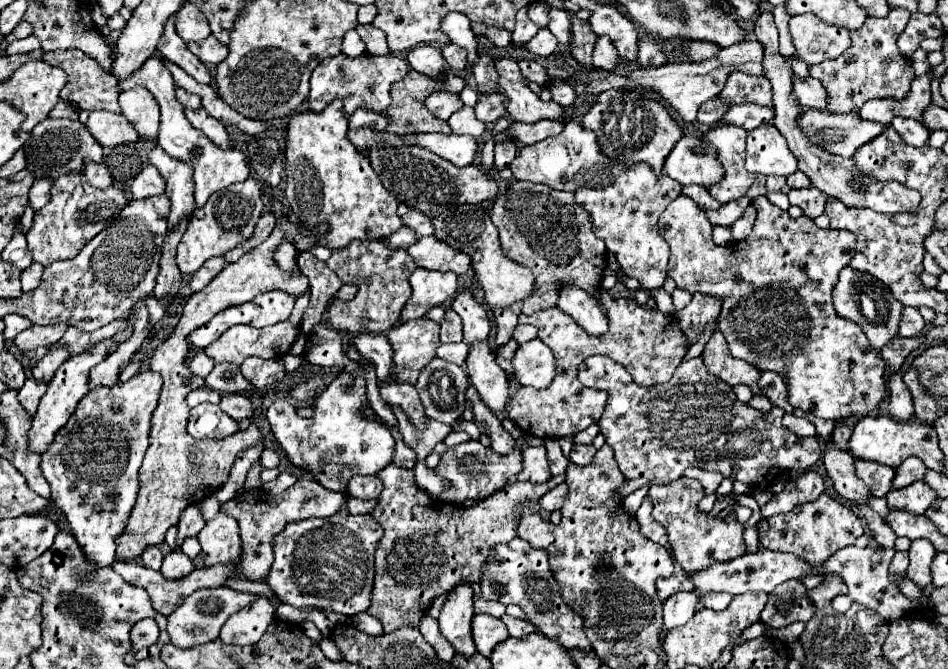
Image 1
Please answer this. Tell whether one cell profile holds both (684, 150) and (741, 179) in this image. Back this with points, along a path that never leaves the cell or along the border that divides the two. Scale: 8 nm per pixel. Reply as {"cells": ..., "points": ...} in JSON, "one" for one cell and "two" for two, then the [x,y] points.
{"cells":"two","points":[[702,137],[714,148],[718,149],[718,160],[721,162],[725,172],[724,178],[718,182],[718,185],[711,186]]}

